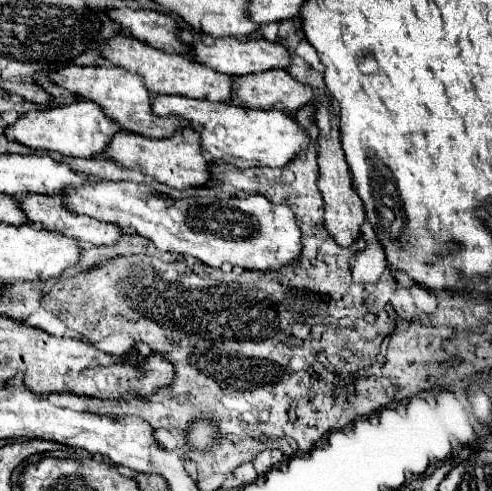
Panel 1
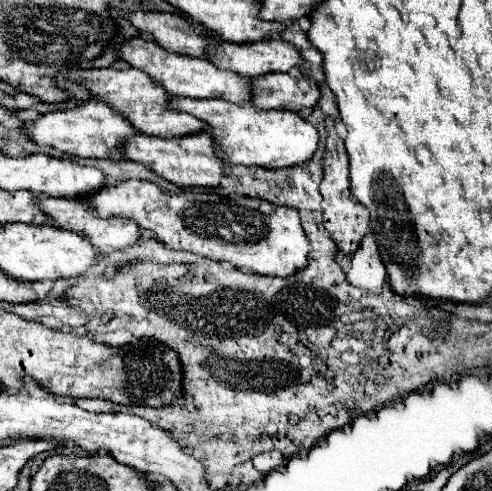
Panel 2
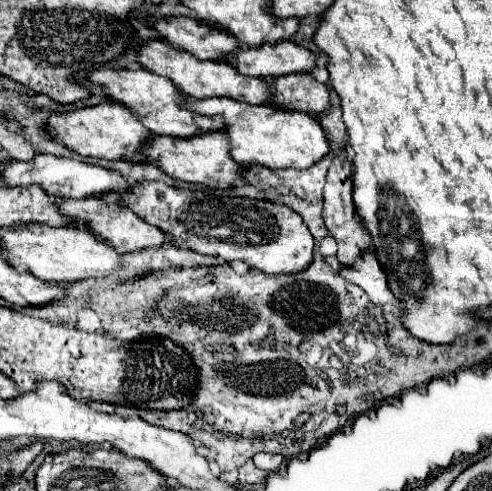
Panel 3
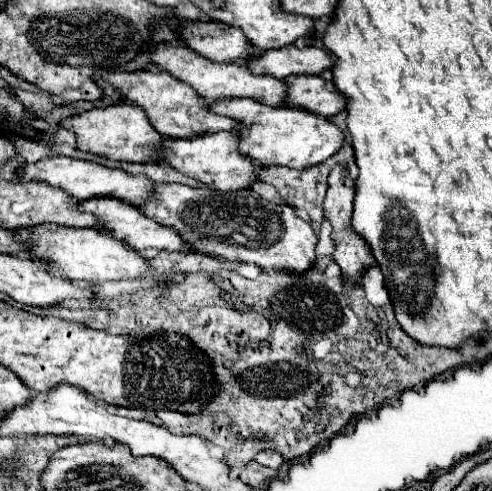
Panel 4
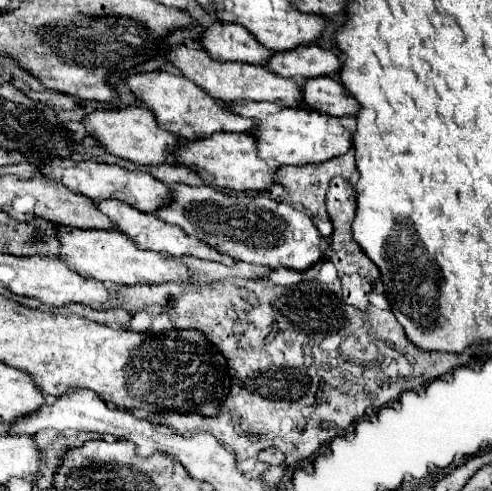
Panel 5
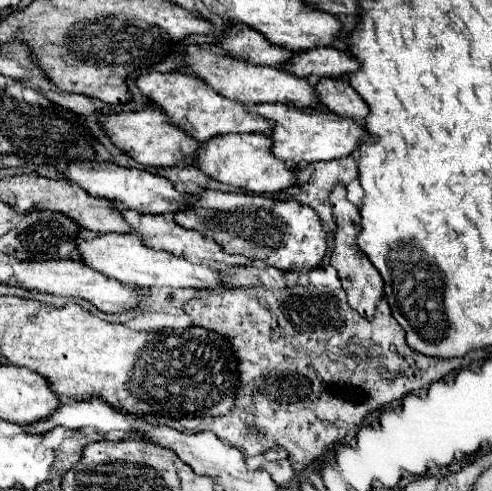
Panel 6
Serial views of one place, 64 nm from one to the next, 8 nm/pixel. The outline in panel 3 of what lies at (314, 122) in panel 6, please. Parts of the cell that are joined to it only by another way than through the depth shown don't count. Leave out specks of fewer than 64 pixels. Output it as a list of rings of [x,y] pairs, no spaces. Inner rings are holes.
[[[208,98],[208,100],[184,100],[182,108],[202,116],[222,116],[224,132],[230,140],[230,156],[238,164],[260,164],[266,168],[310,168],[326,152],[328,142],[322,126],[304,112],[290,112],[274,106],[254,106],[236,102],[232,98]]]

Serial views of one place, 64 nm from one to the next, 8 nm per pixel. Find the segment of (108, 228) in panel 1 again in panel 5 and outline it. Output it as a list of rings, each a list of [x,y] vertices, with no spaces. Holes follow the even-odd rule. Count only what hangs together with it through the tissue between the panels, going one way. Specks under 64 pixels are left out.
[[[102,200],[96,204],[100,208],[100,212],[104,212],[114,224],[116,224],[116,230],[118,232],[124,232],[128,234],[134,244],[138,244],[138,248],[144,248],[144,250],[154,250],[154,252],[162,252],[162,254],[170,254],[170,256],[194,256],[194,258],[202,258],[202,260],[214,260],[214,262],[222,262],[226,266],[232,266],[234,260],[226,254],[220,254],[218,250],[206,246],[204,242],[200,242],[198,238],[194,236],[186,236],[178,226],[172,226],[172,224],[166,224],[162,220],[158,220],[154,214],[144,214],[120,200]]]

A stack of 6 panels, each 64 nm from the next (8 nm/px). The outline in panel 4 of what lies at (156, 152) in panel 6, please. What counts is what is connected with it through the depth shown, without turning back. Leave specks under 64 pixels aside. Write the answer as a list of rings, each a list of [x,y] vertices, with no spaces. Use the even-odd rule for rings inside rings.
[[[112,104],[104,108],[92,108],[88,112],[64,118],[60,122],[64,130],[76,134],[76,148],[82,152],[98,154],[108,160],[124,160],[124,162],[154,162],[156,152],[162,144],[162,136],[152,128],[146,114],[134,104]]]

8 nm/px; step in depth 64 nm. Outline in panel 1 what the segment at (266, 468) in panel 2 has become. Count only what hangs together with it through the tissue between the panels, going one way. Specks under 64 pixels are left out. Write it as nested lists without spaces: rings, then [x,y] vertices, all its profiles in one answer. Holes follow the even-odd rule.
[[[264,450],[256,456],[254,468],[258,474],[266,474],[270,468],[278,466],[282,460],[284,460],[284,454],[280,450]]]

